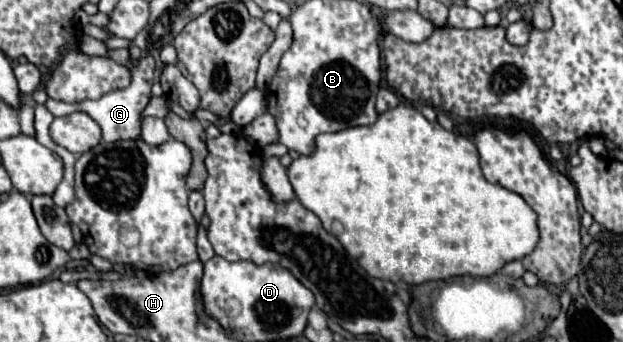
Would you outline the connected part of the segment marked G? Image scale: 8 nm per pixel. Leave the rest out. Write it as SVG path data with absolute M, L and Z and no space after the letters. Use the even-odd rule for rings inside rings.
M139 58L137 66L131 66L131 84L123 90L113 90L109 94L105 94L103 98L95 100L83 100L70 104L59 100L47 100L45 106L53 116L67 116L73 112L87 112L103 130L103 140L105 142L117 142L117 140L133 140L141 136L141 114L145 110L145 106L151 100L151 84L153 84L153 64L147 58Z

